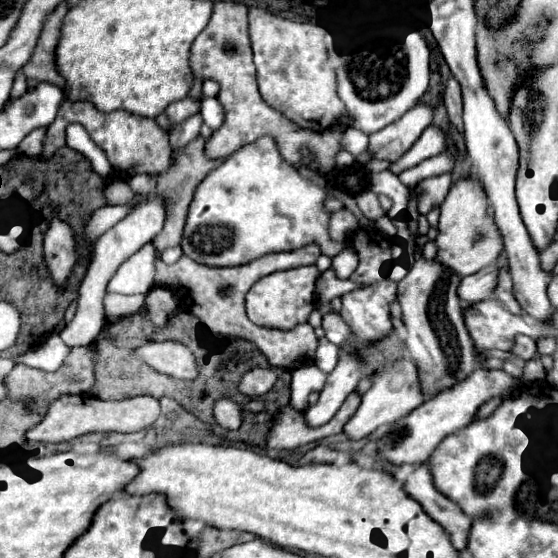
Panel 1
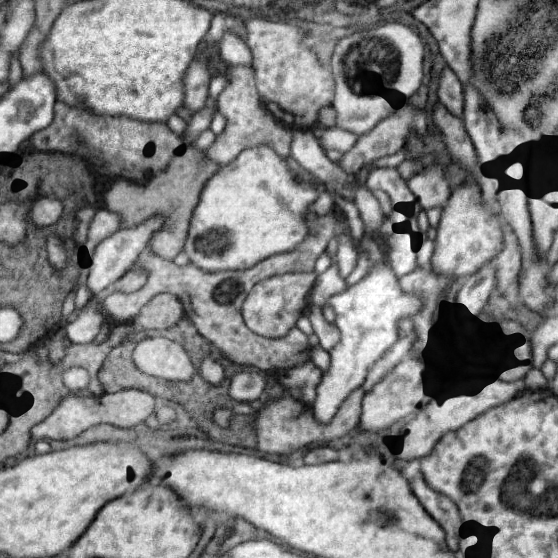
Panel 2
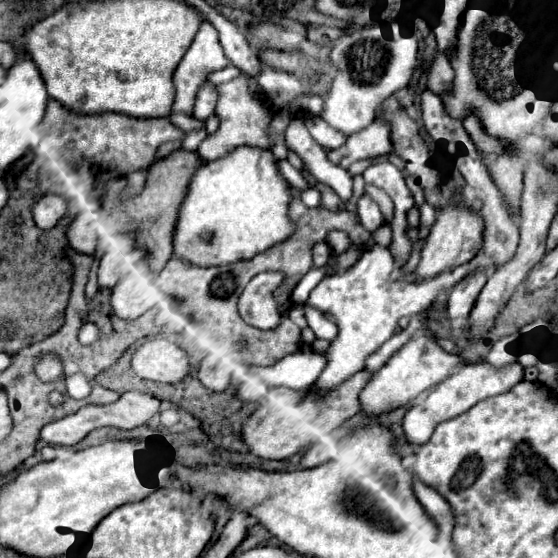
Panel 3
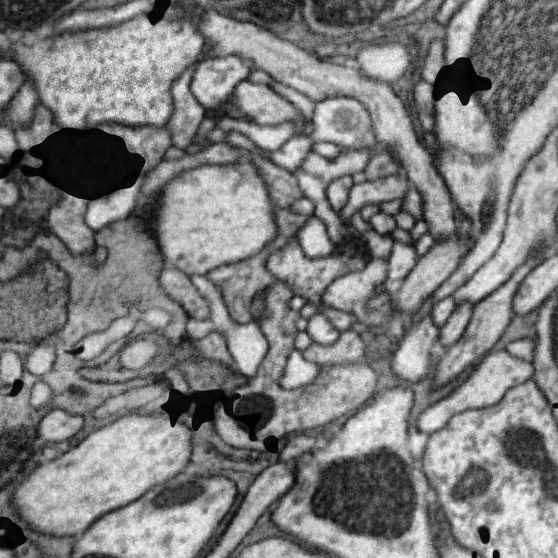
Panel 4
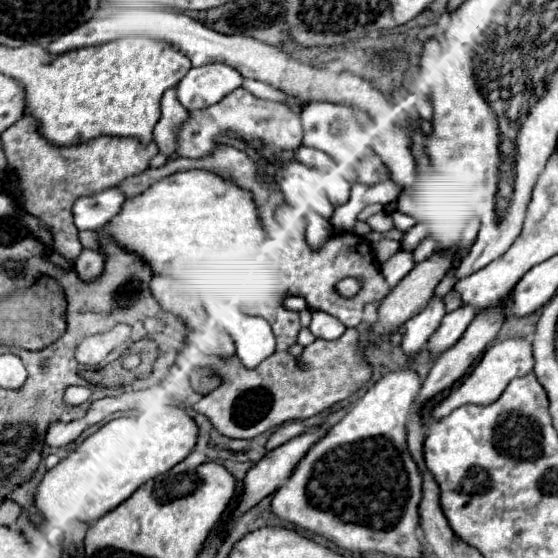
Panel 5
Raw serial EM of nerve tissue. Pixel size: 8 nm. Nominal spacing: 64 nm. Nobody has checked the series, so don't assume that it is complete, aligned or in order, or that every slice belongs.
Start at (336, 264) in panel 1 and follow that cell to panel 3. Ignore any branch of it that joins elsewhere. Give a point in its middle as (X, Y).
(340, 242)

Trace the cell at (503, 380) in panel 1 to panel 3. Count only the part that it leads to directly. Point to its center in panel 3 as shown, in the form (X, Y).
(472, 385)

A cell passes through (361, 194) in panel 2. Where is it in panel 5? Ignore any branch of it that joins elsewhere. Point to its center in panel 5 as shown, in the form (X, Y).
(381, 223)

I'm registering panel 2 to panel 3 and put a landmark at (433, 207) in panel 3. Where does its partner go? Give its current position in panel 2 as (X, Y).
(438, 212)

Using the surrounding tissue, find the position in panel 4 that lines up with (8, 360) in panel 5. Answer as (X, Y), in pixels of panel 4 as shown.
(5, 358)

